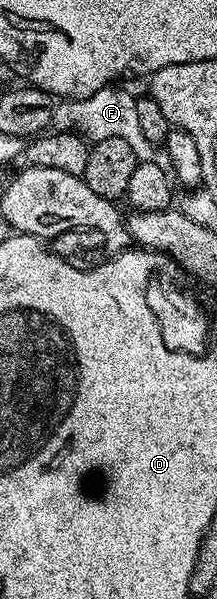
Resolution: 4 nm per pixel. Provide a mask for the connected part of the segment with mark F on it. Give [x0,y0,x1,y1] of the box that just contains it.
[52,85,171,173]

